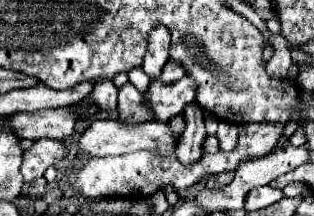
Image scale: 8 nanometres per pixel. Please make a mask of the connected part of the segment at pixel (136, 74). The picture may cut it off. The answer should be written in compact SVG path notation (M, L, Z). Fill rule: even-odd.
M142 67L130 69L130 71L128 71L128 77L130 77L130 81L132 81L142 93L148 89L148 85L150 85L150 81L152 81L152 79L142 71Z

